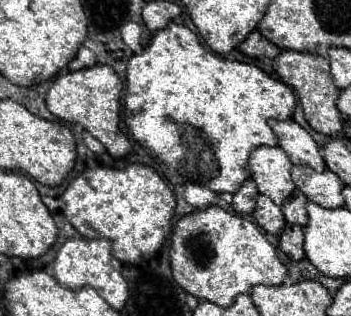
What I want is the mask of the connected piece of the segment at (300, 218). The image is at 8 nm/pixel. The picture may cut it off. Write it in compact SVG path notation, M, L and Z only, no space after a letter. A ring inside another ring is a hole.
M295 190L295 192L291 194L291 198L285 200L283 206L281 206L285 220L287 220L289 224L307 226L307 220L309 220L309 218L307 218L307 210L305 210L305 206L307 206L307 198L305 198L305 194L299 192L299 190Z

